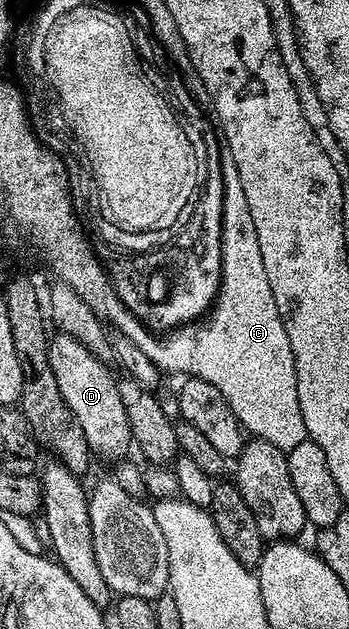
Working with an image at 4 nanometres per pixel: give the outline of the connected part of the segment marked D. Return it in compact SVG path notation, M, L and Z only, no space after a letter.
M62 332L56 333L50 339L51 347L49 348L49 364L53 364L53 376L57 376L57 388L61 388L61 396L65 396L65 404L69 404L69 412L73 412L73 416L77 416L77 424L81 424L81 432L85 432L85 440L89 444L89 448L99 457L99 454L103 458L113 458L112 460L126 459L129 452L127 449L132 449L133 439L131 436L131 425L129 424L129 416L125 412L125 404L121 404L121 392L119 391L119 382L117 378L114 378L110 374L108 363L103 362L97 356L93 356L93 352L89 348L85 348L85 344L81 344L71 334L65 334Z

